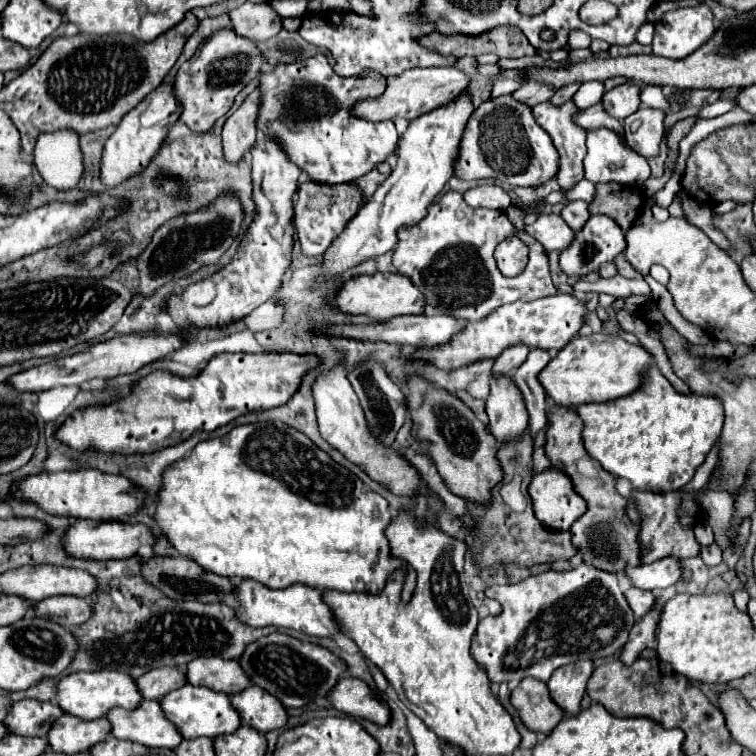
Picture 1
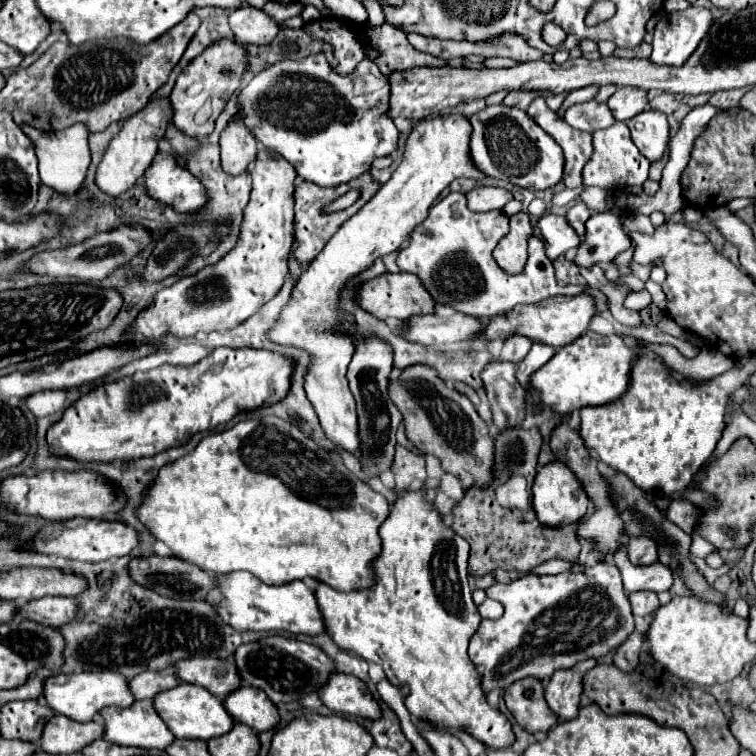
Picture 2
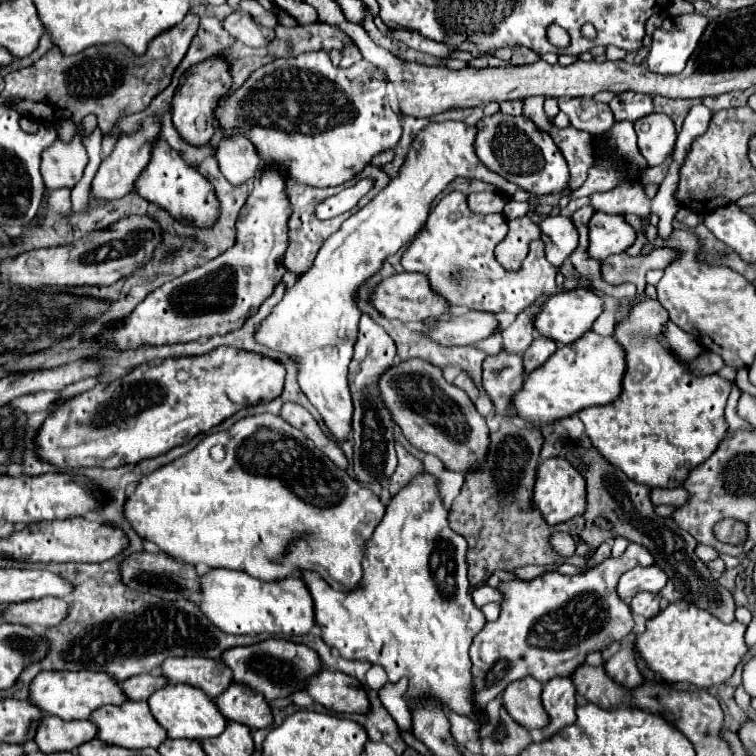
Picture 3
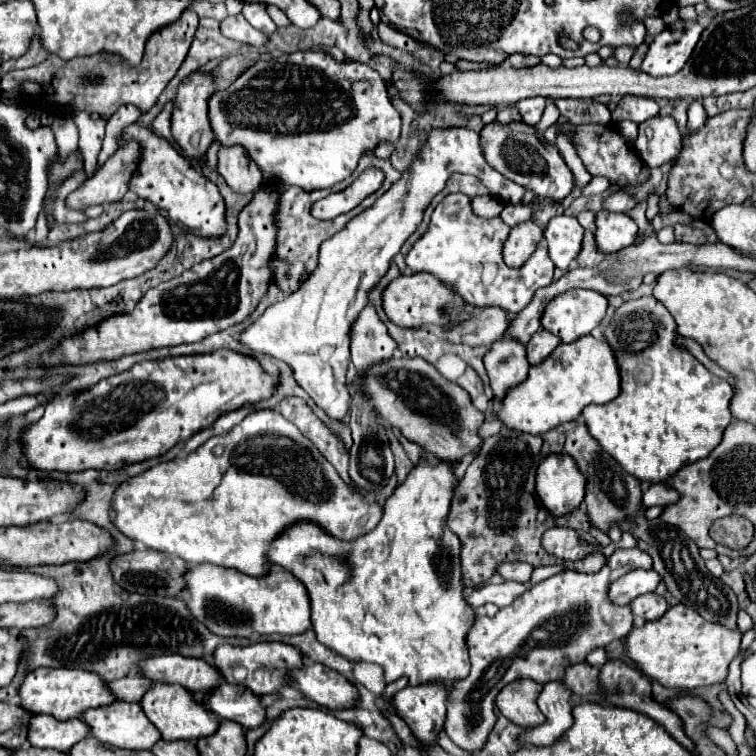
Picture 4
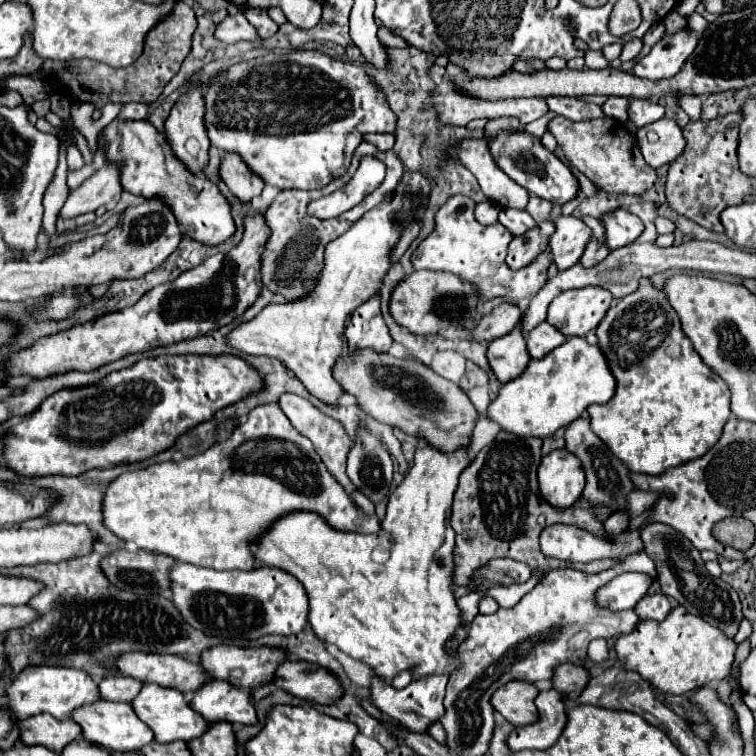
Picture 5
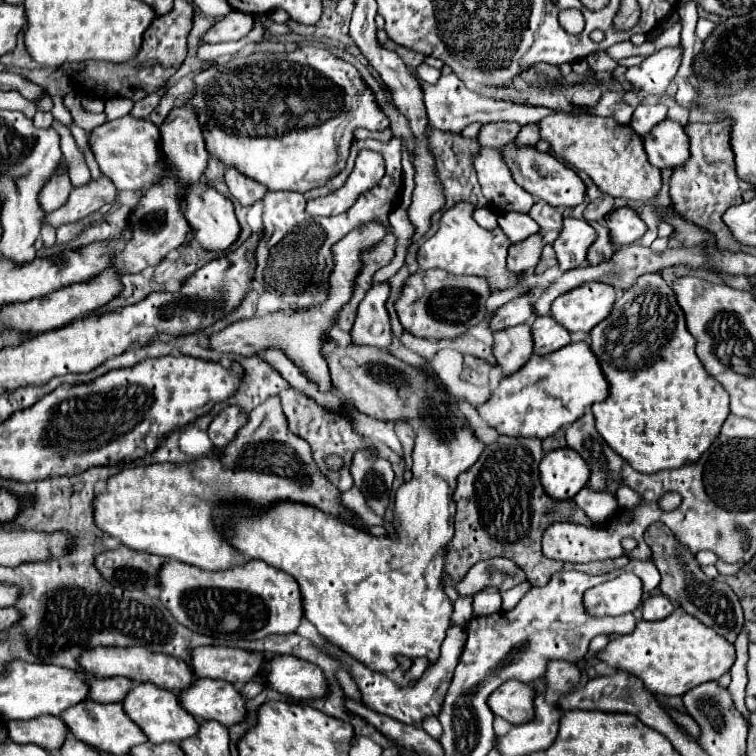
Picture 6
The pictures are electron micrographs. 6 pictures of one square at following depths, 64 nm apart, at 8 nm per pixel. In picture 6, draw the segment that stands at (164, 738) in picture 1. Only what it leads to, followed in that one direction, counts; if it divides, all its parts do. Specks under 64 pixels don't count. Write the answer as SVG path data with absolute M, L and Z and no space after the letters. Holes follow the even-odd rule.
M84 700L84 704L76 704L72 708L68 708L68 712L64 712L64 716L60 716L70 732L90 744L92 748L104 750L104 752L112 752L112 754L128 754L134 746L148 742L146 734L138 728L138 724L134 724L134 720L124 712L122 704L100 704L94 700Z

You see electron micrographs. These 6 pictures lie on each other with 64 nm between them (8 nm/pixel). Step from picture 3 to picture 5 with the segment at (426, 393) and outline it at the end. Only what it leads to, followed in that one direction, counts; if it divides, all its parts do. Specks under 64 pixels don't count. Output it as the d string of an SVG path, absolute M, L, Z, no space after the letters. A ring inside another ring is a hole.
M356 352L356 356L344 354L334 374L344 392L354 394L358 406L378 422L400 428L444 454L472 444L472 432L478 420L476 408L458 384L438 376L426 364L418 360L398 360L390 354Z

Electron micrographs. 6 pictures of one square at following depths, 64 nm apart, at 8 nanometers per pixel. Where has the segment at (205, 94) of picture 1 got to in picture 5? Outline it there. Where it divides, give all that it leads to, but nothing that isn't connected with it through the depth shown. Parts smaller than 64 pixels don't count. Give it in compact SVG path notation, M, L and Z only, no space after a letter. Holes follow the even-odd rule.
M190 84L188 92L182 94L174 108L170 110L170 116L166 120L166 140L172 146L174 154L192 170L204 170L204 166L208 164L208 148L210 148L210 138L204 126L204 98L200 96L200 86L198 84Z

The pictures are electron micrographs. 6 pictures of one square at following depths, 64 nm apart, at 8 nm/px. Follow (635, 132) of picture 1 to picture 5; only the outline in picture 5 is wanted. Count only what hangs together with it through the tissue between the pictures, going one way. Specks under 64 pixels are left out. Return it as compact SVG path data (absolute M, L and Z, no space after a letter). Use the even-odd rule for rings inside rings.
M660 118L636 132L640 152L652 168L670 164L684 150L684 136L672 118Z

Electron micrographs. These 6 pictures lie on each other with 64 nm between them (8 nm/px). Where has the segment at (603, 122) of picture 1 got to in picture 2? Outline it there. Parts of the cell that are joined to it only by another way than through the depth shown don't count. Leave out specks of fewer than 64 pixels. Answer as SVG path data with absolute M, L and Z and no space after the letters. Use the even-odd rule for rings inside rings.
M592 100L592 102L570 106L566 110L566 122L578 130L594 132L606 126L612 126L616 120L604 102Z

